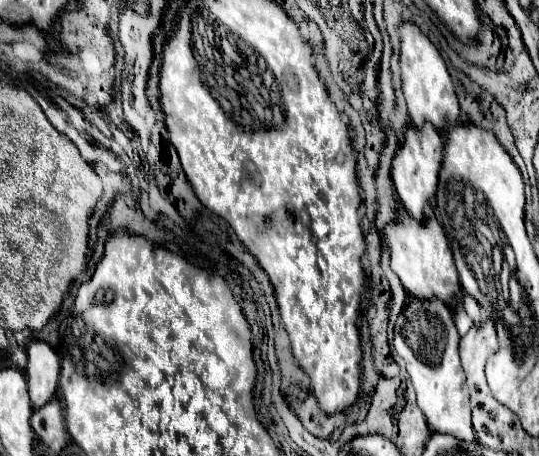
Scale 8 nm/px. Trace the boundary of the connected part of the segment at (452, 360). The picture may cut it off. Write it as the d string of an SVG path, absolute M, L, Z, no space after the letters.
M409 296L403 312L395 322L395 350L403 358L407 372L411 374L417 404L425 414L431 430L457 436L459 440L473 440L471 414L465 408L467 388L465 372L459 358L461 336L453 324L451 308L437 298L415 300Z

